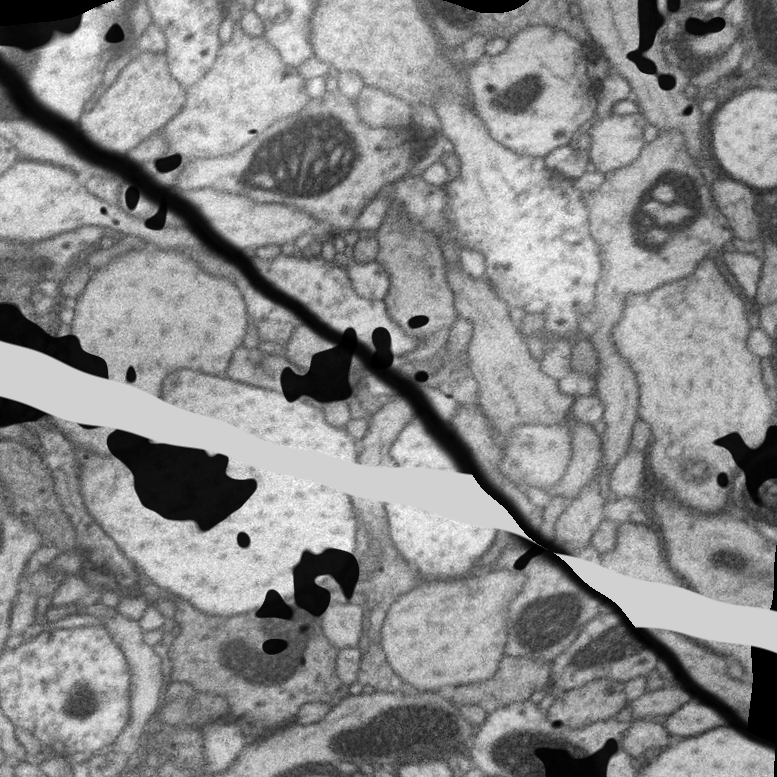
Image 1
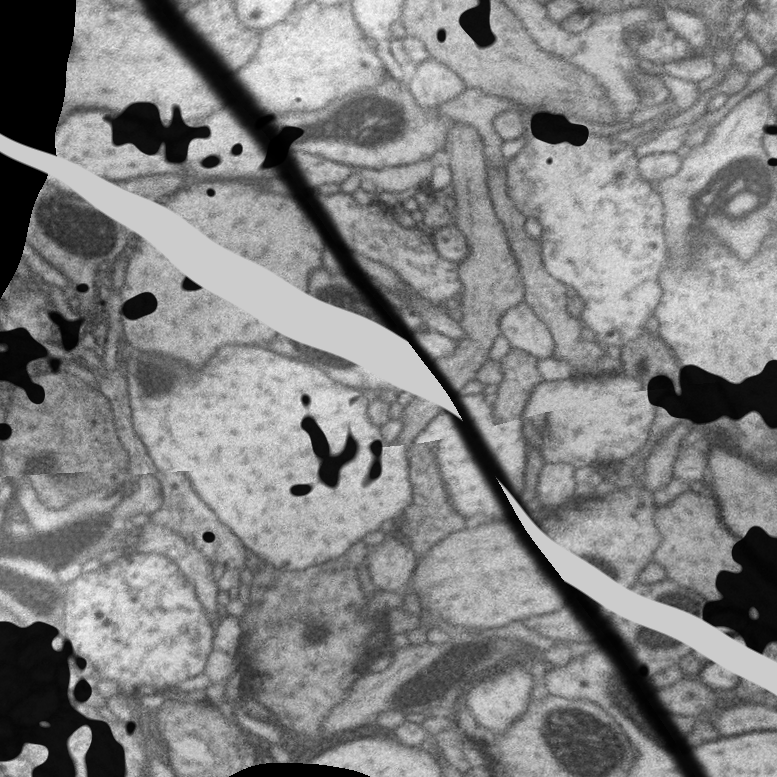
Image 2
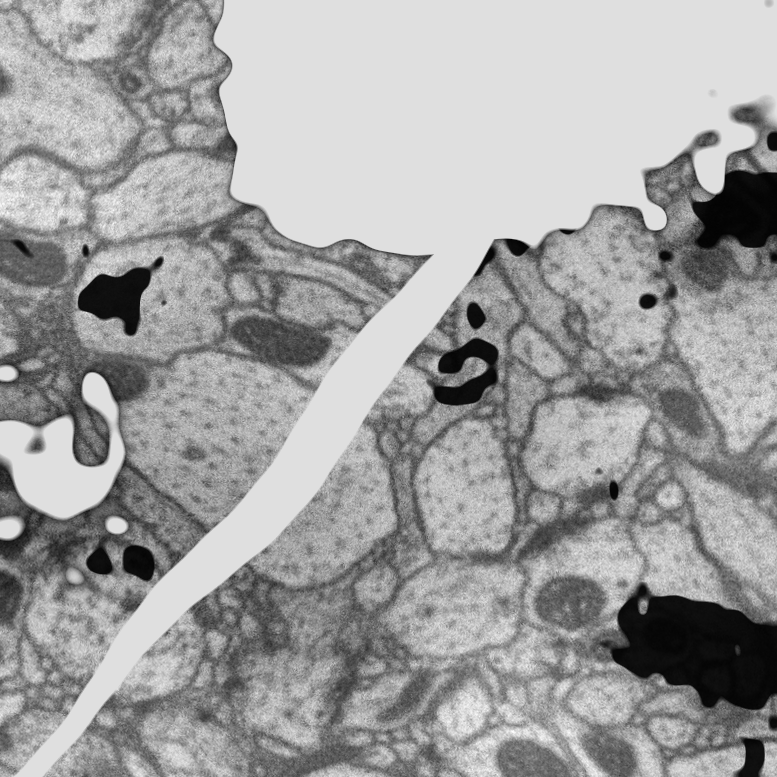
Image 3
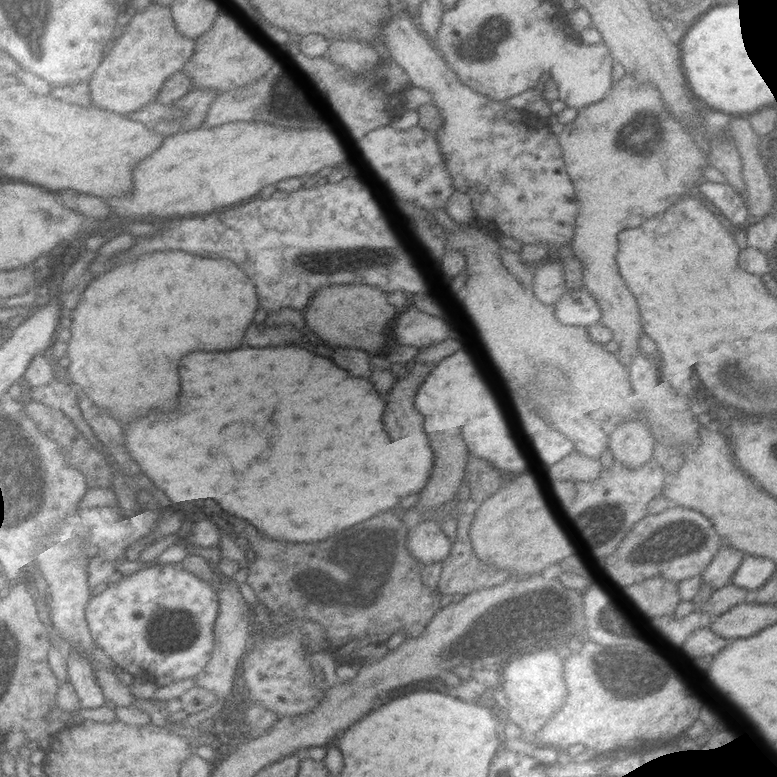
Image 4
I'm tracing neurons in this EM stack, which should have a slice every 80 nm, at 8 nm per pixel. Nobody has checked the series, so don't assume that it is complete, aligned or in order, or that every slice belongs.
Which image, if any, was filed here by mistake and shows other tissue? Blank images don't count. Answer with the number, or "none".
none

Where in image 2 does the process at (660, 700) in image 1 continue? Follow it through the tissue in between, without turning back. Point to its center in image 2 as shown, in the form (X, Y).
(688, 697)

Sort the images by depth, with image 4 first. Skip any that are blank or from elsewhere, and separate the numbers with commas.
4, 1, 2, 3

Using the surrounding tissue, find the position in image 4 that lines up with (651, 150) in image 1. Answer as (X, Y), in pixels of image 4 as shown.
(618, 81)

